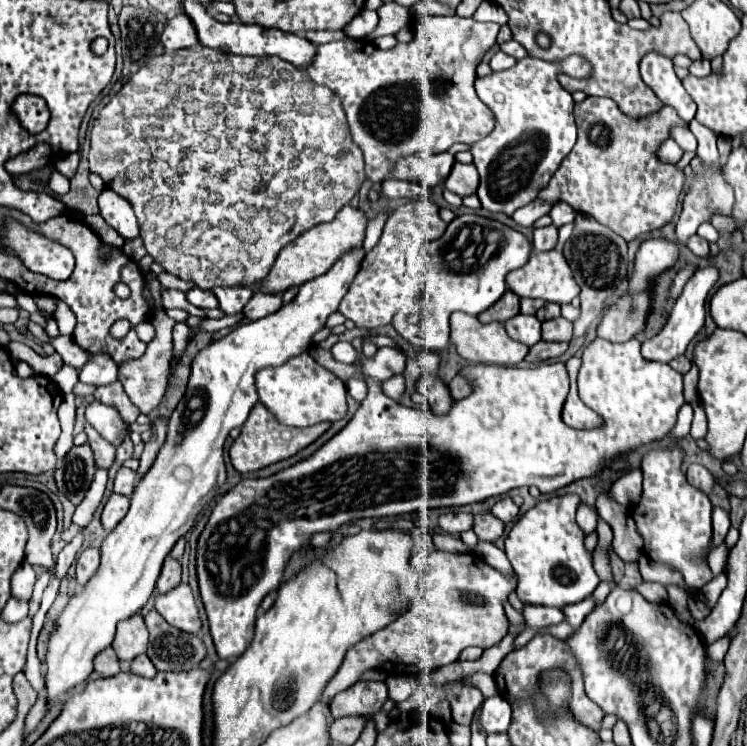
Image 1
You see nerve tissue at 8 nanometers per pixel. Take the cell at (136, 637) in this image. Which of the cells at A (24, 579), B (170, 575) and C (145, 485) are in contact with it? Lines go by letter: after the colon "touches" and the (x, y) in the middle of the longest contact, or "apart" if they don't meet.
A: apart
B: apart
C: touches (118, 622)

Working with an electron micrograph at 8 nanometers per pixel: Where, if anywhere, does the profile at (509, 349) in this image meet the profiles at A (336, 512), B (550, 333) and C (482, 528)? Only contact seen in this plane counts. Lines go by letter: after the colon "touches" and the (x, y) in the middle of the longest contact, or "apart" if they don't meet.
A: touches (499, 365)
B: apart
C: apart

